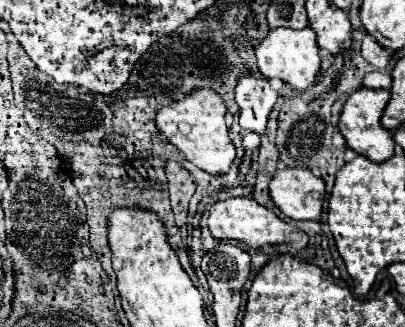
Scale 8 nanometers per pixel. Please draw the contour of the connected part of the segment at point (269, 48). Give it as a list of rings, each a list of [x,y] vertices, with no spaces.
[[[281,27],[281,29],[269,31],[269,35],[261,41],[261,45],[255,51],[257,51],[257,67],[263,73],[263,77],[267,79],[277,77],[289,83],[297,91],[305,91],[311,85],[315,85],[317,73],[321,69],[321,55],[315,43],[315,31],[311,27],[305,27],[299,31]]]

